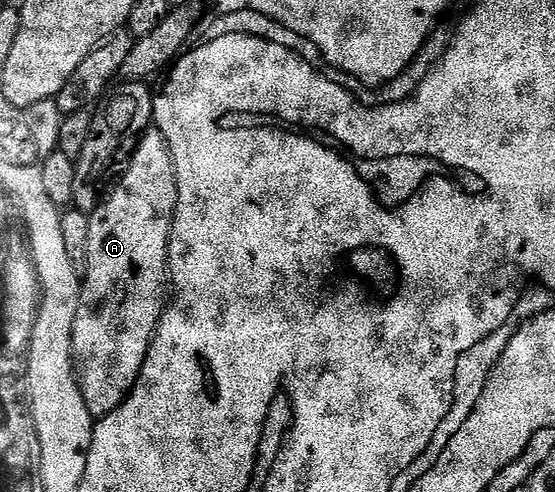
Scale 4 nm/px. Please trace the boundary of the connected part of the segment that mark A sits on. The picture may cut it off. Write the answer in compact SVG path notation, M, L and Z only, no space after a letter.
M149 127L140 134L131 153L132 162L120 186L105 201L103 198L90 214L92 222L88 264L82 273L80 306L72 332L72 363L75 366L76 382L80 384L86 407L93 419L110 415L110 411L114 411L127 399L128 392L142 371L142 363L166 305L165 290L163 293L160 288L166 285L168 237L172 233L172 214L176 212L174 159L162 131L155 127Z

